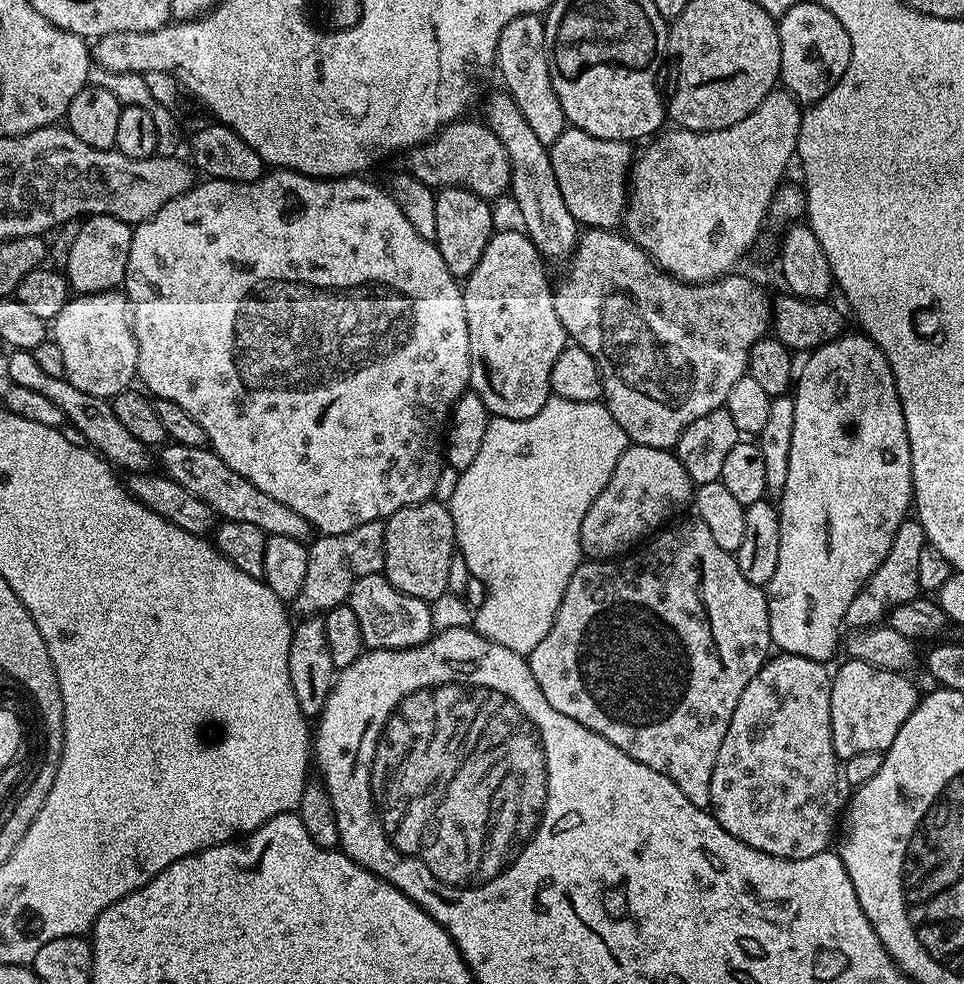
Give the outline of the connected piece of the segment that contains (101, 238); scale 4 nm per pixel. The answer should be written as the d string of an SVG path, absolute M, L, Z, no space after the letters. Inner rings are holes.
M89 216L80 224L74 246L68 251L68 261L62 271L73 293L89 296L119 289L124 283L126 262L130 254L132 234L129 225L113 216Z

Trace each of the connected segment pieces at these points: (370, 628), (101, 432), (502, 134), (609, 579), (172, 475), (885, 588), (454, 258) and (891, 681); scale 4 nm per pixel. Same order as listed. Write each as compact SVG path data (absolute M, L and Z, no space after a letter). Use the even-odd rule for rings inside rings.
M381 573L366 574L366 578L358 578L350 590L347 601L348 605L358 614L358 626L362 626L362 638L365 649L373 648L413 648L426 641L434 635L431 622L431 610L429 601L419 600L410 594L402 594Z
M9 351L8 376L12 384L26 386L26 390L34 390L45 398L50 398L58 410L62 410L67 423L73 424L84 435L87 447L95 450L103 456L109 464L117 469L125 468L128 474L144 474L149 471L146 445L138 442L127 430L122 427L122 422L114 418L114 410L111 403L105 397L94 394L82 394L78 386L70 386L70 382L64 378L54 378L54 374L45 374L34 362L31 352Z
M499 90L484 104L483 119L488 129L502 142L508 159L512 161L512 182L510 197L520 211L523 231L534 242L545 261L567 261L576 251L578 225L574 214L566 210L566 202L562 198L562 190L558 190L558 178L554 178L552 153L549 145L538 142L534 130L530 130L530 122L522 118L514 98L507 91Z
M695 518L683 520L676 522L681 522L681 524L673 523L671 526L657 531L654 539L648 542L653 542L653 544L645 543L639 550L633 551L623 558L581 562L570 578L570 586L566 586L566 594L562 598L562 606L558 606L558 614L554 618L554 626L550 630L550 634L546 634L546 638L542 638L542 642L538 642L538 646L534 646L534 650L527 653L526 659L534 674L534 682L538 682L542 694L546 694L546 702L550 702L550 706L554 706L554 710L558 710L558 714L566 714L566 718L574 718L574 722L582 722L582 726L594 730L594 734L598 734L602 738L606 738L606 742L618 746L618 750L622 750L622 754L634 758L634 762L642 762L646 766L650 766L650 770L666 774L666 778L670 778L670 782L674 782L674 786L678 786L678 790L682 790L682 794L686 794L686 798L690 798L690 802L694 806L707 809L712 803L710 778L714 774L714 762L718 762L718 750L722 750L722 738L726 738L726 726L730 726L730 718L734 718L734 706L738 706L738 698L742 697L742 692L746 686L750 685L750 678L754 678L754 674L758 674L758 670L769 659L768 648L771 649L773 643L770 638L768 598L765 589L761 585L751 584L746 582L746 578L742 578L742 570L738 570L735 555L722 550L722 546L718 546L718 542L714 542L706 522ZM694 596L720 596L720 646L716 642L714 632L692 632L690 634L688 620L694 622L694 612L698 612L700 606L702 606L704 618L712 616L706 600L700 600L700 598L694 600ZM624 602L640 602L644 606L652 606L652 610L658 610L680 632L682 640L686 642L688 658L644 658L646 652L644 650L640 652L640 612L628 612L628 610L636 610L636 608L614 608Z
M169 443L161 447L159 452L160 464L164 467L161 468L163 475L178 482L178 486L186 486L190 494L202 498L202 502L211 506L217 517L234 522L254 522L254 526L258 526L258 530L262 530L268 536L285 536L303 541L309 539L310 526L306 518L302 518L302 514L294 514L290 506L282 506L282 502L274 502L270 494L262 494L262 490L258 490L254 482L230 470L230 466L226 466L226 462L222 462L222 458L218 458L215 452L207 447L191 448Z
M909 518L898 526L898 534L894 534L894 542L886 558L882 558L882 566L870 574L868 581L858 590L854 602L846 610L845 625L852 630L865 630L877 627L887 617L894 606L917 599L920 592L918 582L918 562L921 561L922 550L926 546L924 531L920 521Z
M453 186L441 188L436 192L434 214L438 218L438 230L434 241L438 254L442 254L442 262L446 262L446 270L457 278L467 278L478 266L482 258L482 250L486 250L488 239L491 238L493 205L469 188Z
M853 658L846 660L834 672L830 690L832 741L840 762L854 758L854 754L862 754L862 750L887 752L898 730L902 730L902 722L910 718L922 699L922 692L908 681L905 673L891 672Z

